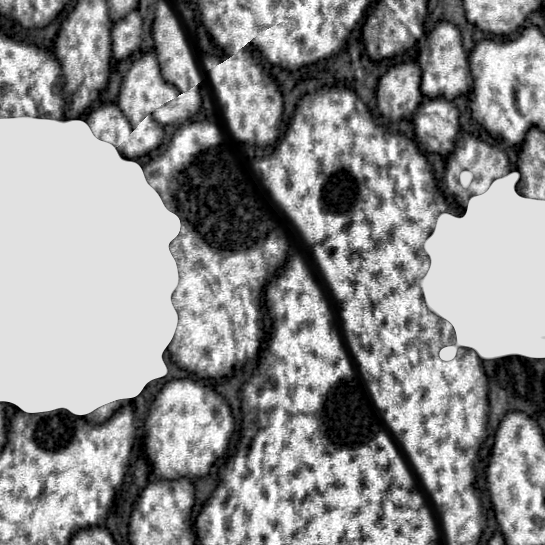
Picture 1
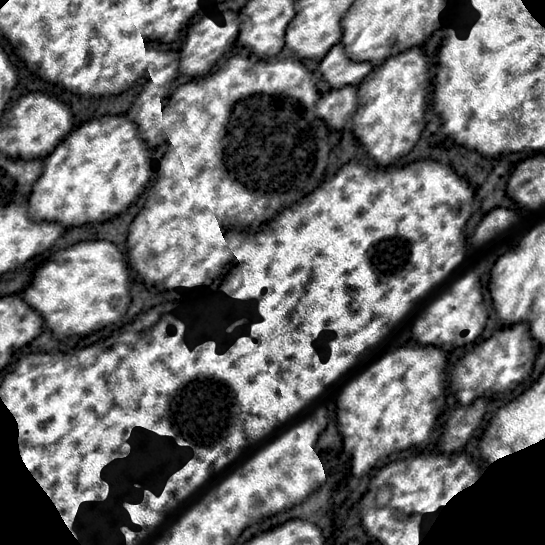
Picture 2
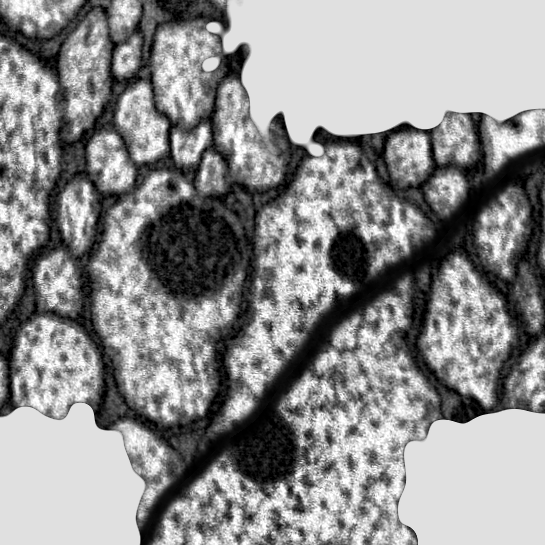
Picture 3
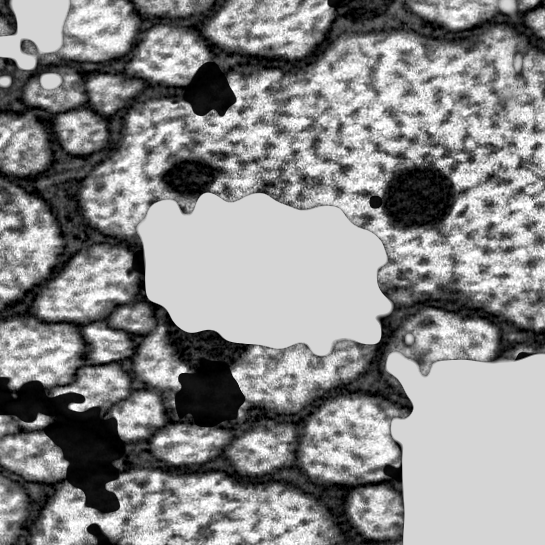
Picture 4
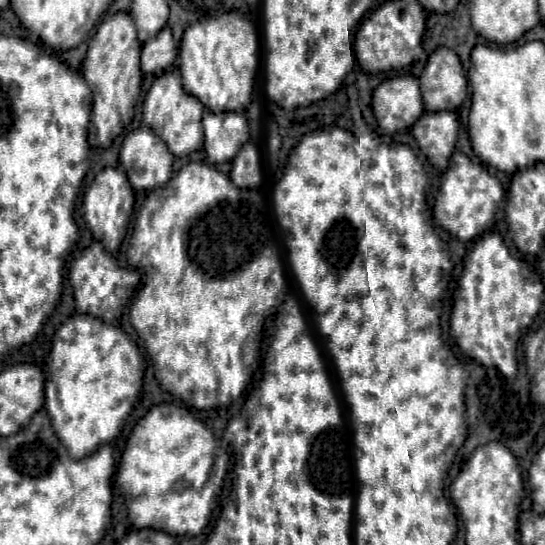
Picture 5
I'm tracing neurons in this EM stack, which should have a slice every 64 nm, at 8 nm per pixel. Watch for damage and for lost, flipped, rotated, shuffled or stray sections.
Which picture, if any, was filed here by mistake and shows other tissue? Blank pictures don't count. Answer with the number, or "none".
none

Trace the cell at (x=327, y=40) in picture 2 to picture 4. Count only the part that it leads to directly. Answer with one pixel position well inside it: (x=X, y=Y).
(x=96, y=387)

